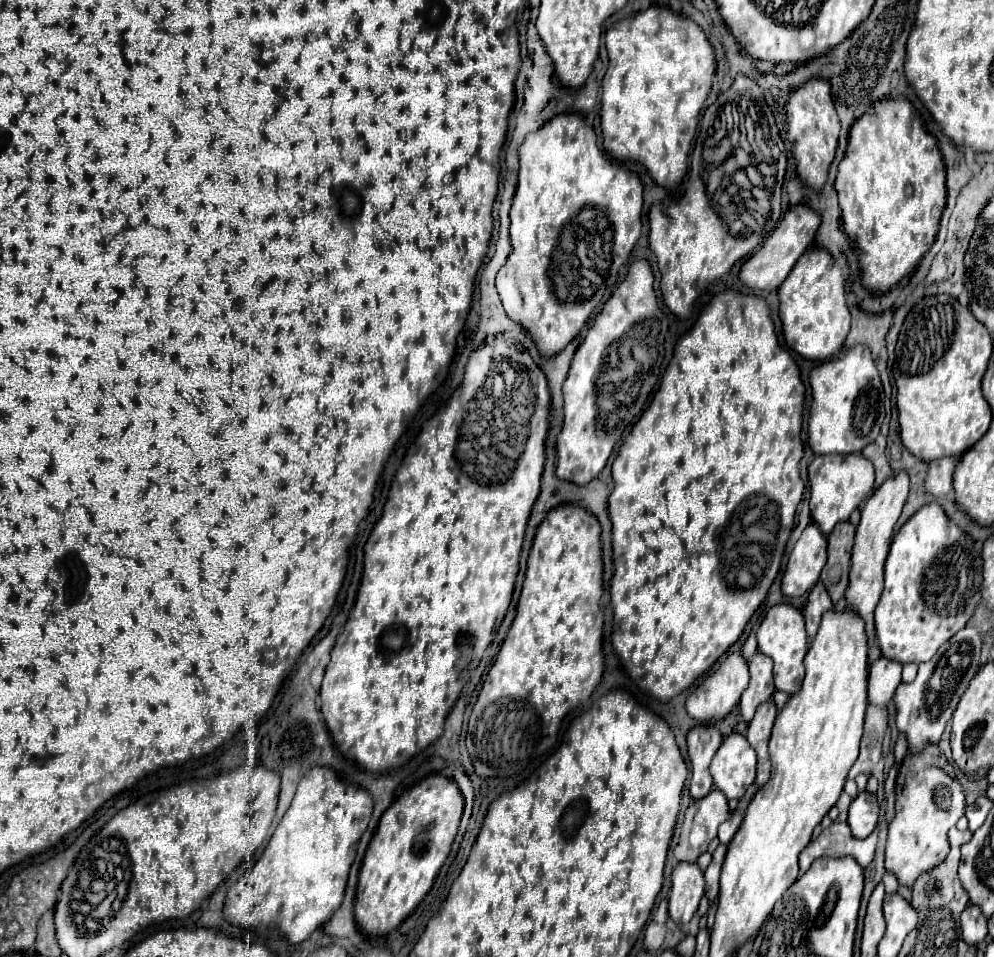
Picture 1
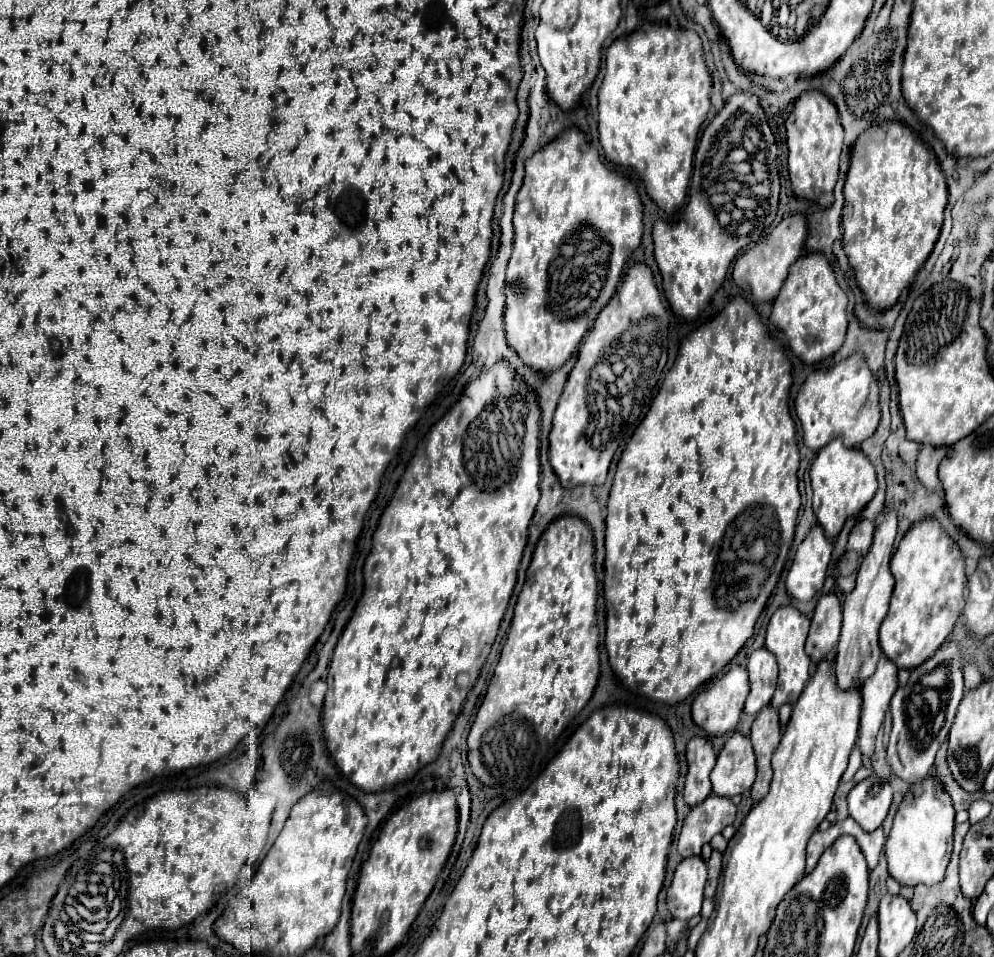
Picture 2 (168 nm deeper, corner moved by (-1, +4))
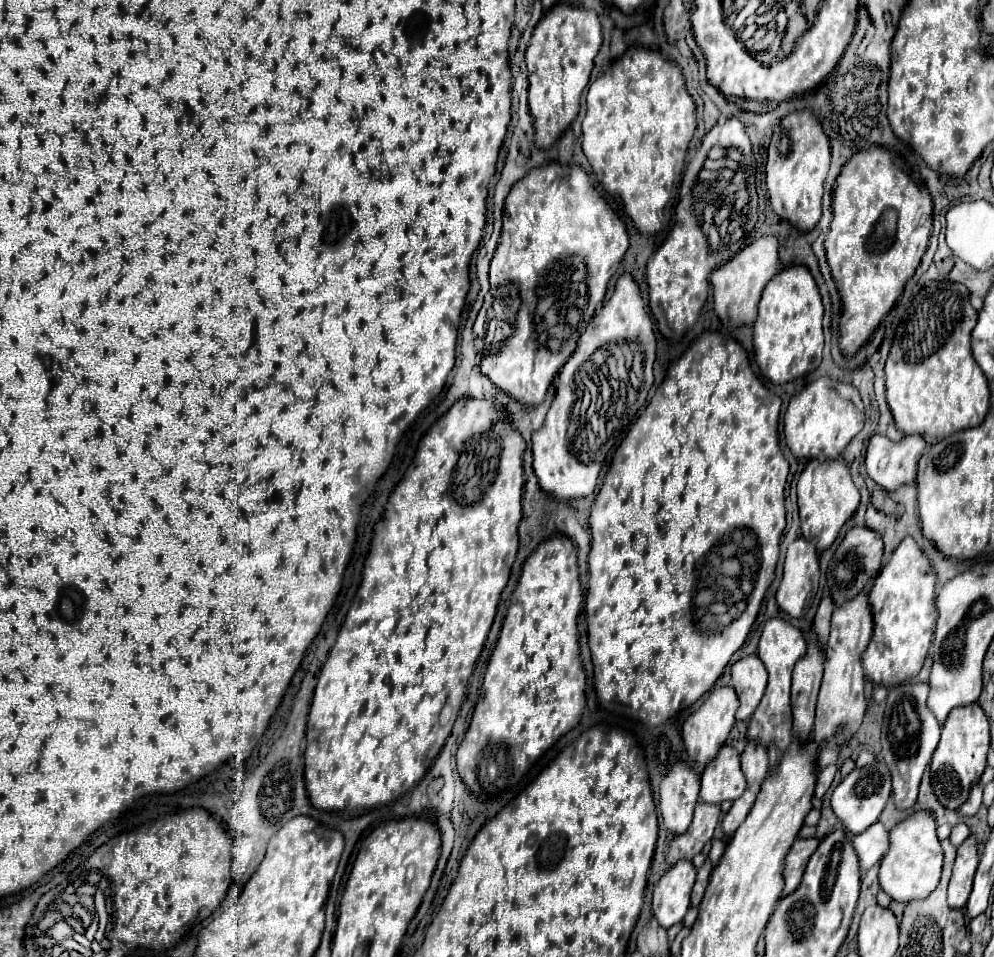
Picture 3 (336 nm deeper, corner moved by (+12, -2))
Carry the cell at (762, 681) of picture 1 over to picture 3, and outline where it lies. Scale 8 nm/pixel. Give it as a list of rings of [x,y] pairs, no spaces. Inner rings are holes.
[[[746,655],[732,665],[730,685],[734,687],[734,691],[740,699],[740,709],[736,713],[736,721],[746,721],[752,717],[752,713],[756,711],[756,707],[764,695],[766,679],[768,679],[768,673],[764,669],[764,663],[756,655]]]

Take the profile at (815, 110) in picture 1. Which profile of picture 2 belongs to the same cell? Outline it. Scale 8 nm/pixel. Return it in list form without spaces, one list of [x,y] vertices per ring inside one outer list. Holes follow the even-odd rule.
[[[805,91],[795,101],[787,121],[787,147],[789,147],[789,179],[797,197],[817,201],[823,207],[833,203],[833,187],[839,173],[839,155],[843,147],[843,127],[835,103],[821,91]]]

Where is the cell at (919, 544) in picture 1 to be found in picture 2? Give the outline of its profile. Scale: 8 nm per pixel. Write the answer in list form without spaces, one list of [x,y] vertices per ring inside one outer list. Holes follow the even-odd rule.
[[[923,519],[923,523],[915,523],[911,531],[899,541],[895,555],[891,559],[891,573],[895,577],[895,589],[889,605],[889,613],[879,629],[879,643],[883,653],[901,669],[913,669],[927,661],[951,635],[965,603],[967,591],[967,573],[965,573],[965,557],[959,551],[959,545],[935,523],[935,519]]]

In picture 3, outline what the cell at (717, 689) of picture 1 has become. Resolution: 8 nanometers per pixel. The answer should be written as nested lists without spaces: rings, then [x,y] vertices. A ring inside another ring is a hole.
[[[714,687],[710,691],[710,695],[706,697],[706,701],[700,705],[700,709],[696,709],[682,725],[682,739],[684,739],[684,745],[686,745],[686,753],[692,761],[696,763],[710,763],[720,747],[726,743],[730,731],[732,731],[732,725],[734,725],[734,713],[738,709],[738,697],[736,697],[736,691],[732,687]]]

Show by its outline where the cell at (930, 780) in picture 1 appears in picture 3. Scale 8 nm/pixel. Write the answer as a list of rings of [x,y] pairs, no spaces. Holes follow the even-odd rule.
[[[914,813],[890,831],[890,849],[880,863],[880,887],[894,901],[914,901],[930,895],[942,873],[942,847],[936,837],[936,819],[932,813]]]

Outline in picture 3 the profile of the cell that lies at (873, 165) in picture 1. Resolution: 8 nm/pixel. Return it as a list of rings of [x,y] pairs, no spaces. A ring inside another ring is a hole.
[[[870,147],[850,157],[836,181],[832,201],[834,219],[830,225],[830,233],[824,241],[824,249],[836,289],[842,299],[840,349],[844,357],[854,357],[856,351],[866,345],[866,341],[882,323],[884,315],[902,295],[906,281],[914,275],[922,255],[928,249],[928,239],[932,231],[932,197],[924,185],[918,185],[908,175],[908,169],[904,167],[906,165],[900,155],[882,147]]]

